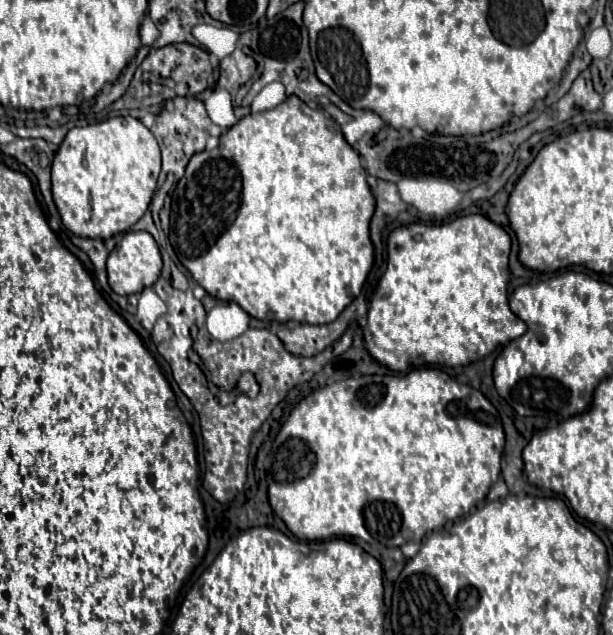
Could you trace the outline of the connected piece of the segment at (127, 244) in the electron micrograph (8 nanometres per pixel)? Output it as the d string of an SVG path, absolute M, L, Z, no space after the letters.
M128 231L108 257L108 283L118 295L140 293L142 289L156 283L156 279L160 277L160 269L162 257L154 237L146 231Z

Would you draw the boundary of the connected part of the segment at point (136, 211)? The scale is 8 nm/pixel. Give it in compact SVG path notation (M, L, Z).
M112 117L88 127L74 127L64 137L52 159L52 195L62 223L80 237L110 239L116 233L128 231L148 209L160 173L160 147L156 137L140 119Z

